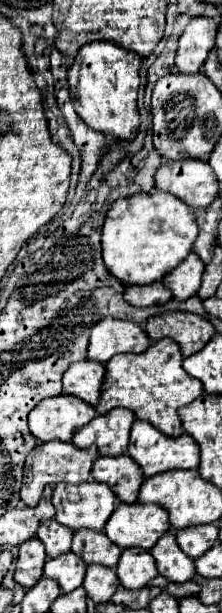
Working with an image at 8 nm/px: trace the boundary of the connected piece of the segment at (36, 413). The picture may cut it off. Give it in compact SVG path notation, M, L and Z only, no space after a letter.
M51 397L37 403L29 413L29 431L39 441L71 441L73 435L97 417L95 407L83 405L77 397Z

